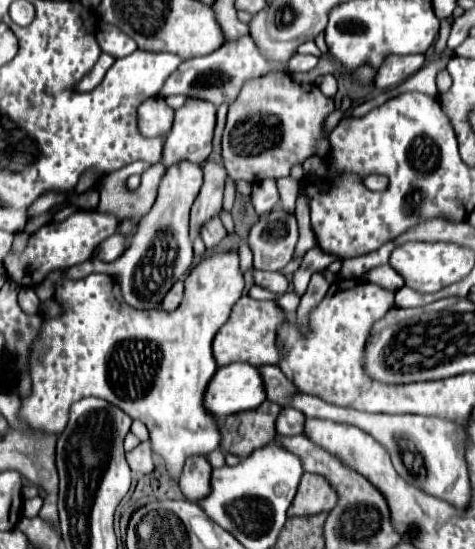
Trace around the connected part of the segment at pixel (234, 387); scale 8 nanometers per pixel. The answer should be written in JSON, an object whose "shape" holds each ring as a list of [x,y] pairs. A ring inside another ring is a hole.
{"shape":[[[234,362],[216,370],[204,392],[204,408],[216,418],[254,410],[266,400],[262,378],[256,366]]]}

